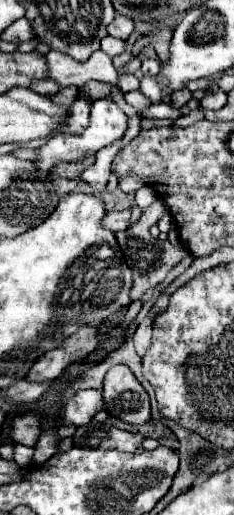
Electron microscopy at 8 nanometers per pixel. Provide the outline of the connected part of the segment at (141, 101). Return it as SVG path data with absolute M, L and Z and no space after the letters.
M139 90L125 93L124 99L127 100L127 104L131 104L131 106L137 108L137 110L143 110L143 108L149 106L149 100L147 100Z

